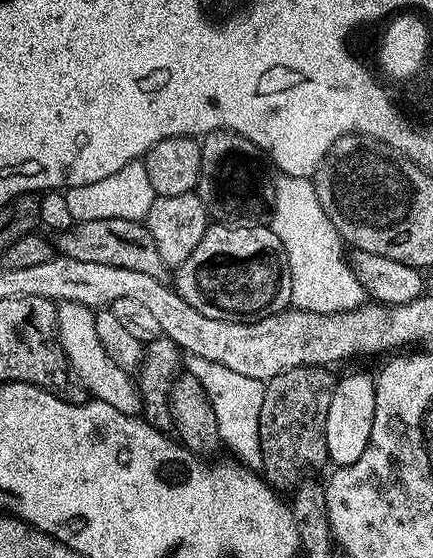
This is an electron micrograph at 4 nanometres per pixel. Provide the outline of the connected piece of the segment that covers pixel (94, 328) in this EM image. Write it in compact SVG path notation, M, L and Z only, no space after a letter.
M79 303L57 304L58 321L56 330L58 333L58 344L66 354L67 364L78 379L91 391L93 398L100 403L112 405L112 409L120 409L120 413L134 417L142 411L142 398L138 392L138 384L131 372L120 369L104 353L104 345L100 345L98 336L98 321L95 312L91 308Z

